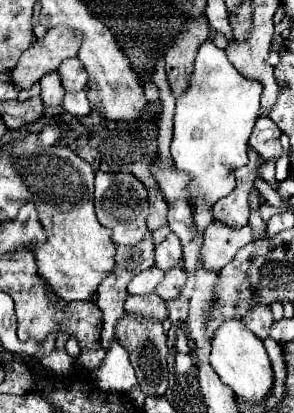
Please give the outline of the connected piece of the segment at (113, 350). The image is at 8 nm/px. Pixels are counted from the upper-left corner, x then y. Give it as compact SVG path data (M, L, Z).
M114 337L106 349L106 357L102 365L94 371L94 381L96 387L102 391L118 391L118 393L130 393L138 389L138 379L136 371L130 363L128 351L120 345L120 341Z

